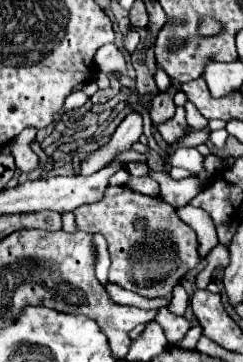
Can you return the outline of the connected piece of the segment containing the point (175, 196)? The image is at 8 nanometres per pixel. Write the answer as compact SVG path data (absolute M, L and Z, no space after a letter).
M151 172L149 176L157 180L161 186L159 198L163 198L163 202L167 202L171 206L185 206L189 202L189 198L199 194L199 190L203 188L203 184L199 182L197 176L183 178L183 180L171 180L171 176L165 172Z

